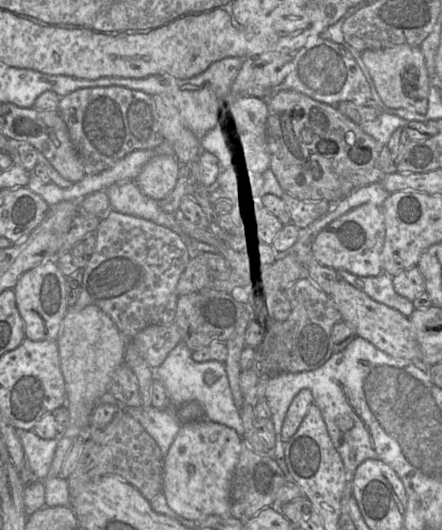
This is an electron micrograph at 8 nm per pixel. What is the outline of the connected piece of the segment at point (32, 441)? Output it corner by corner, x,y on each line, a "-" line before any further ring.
17,431
17,436
27,458
27,465
33,472
35,479
44,480
47,478
61,435
57,433
53,439
42,439
33,431

